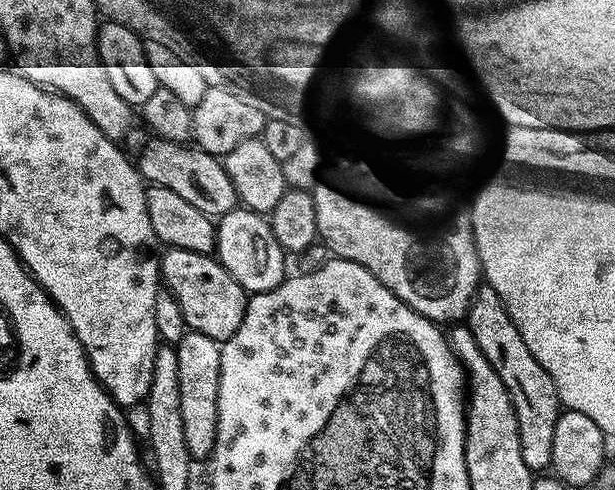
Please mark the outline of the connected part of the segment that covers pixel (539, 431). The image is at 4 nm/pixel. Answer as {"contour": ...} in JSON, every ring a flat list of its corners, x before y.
{"contour":[[483,284,476,290,475,301,467,311,465,325,473,332,477,346,481,348,481,352,485,352,485,360,493,364,497,376,501,376,501,384,505,384,513,400,519,425,521,457,533,472,546,471,553,460,553,428,557,428,561,413,557,388,549,372,545,372,545,368,541,368,541,364,533,360,533,352,529,352,525,340,521,340,517,324,513,324,501,296,497,296,491,286]]}

